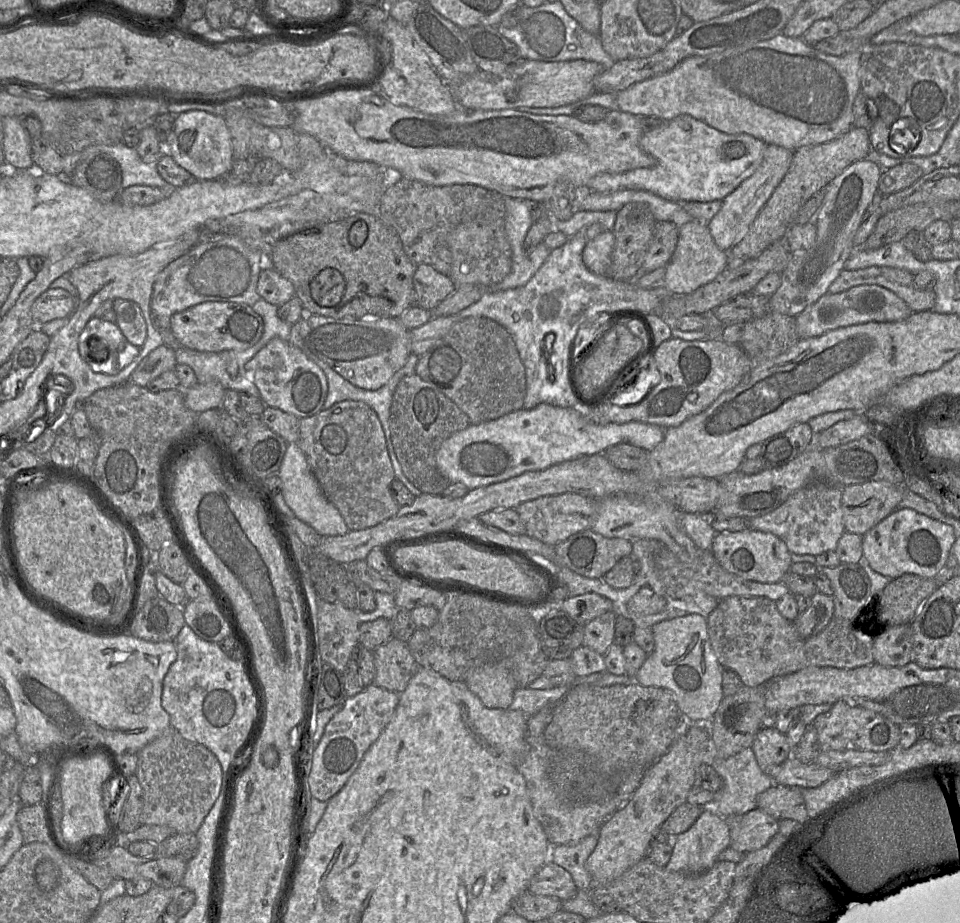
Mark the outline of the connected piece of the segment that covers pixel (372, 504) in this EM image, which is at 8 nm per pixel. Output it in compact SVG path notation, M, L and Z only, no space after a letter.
M353 400L341 401L312 416L300 418L297 444L305 454L325 496L338 509L350 530L375 526L397 514L400 506L390 493L390 484L395 479L395 473L385 434L377 414L367 404Z

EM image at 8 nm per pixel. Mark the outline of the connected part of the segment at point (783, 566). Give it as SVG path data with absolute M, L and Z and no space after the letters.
M751 528L741 532L717 534L711 551L726 571L759 583L782 581L790 572L792 565L792 553L781 538L772 533Z

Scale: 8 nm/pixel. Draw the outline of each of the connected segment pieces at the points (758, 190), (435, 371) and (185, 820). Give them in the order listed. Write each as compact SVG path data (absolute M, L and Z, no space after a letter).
M767 145L756 171L722 200L720 210L707 222L713 240L721 250L729 251L746 235L758 213L786 175L793 157L794 152L789 149Z
M474 317L456 321L443 338L419 356L415 374L453 401L472 424L496 420L523 409L525 367L512 336L489 318Z
M173 727L137 752L136 776L143 789L144 806L141 825L165 825L176 833L196 833L218 798L225 774L217 757L204 745L189 741Z

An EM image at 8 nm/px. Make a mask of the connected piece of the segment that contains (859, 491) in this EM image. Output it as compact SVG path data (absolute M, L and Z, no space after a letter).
M885 481L841 488L845 530L861 536L899 508L906 489Z

